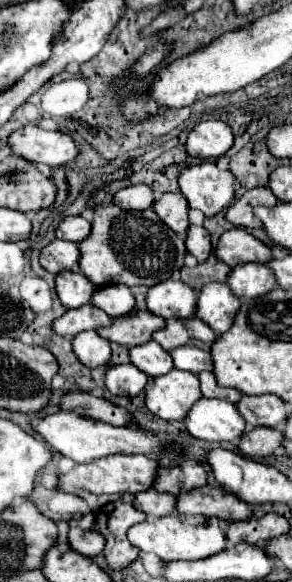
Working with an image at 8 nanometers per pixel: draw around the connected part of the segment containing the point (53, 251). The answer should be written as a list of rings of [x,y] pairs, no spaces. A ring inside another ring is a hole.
[[[52,240],[48,246],[42,248],[40,252],[40,264],[44,270],[50,274],[58,274],[62,270],[76,270],[78,264],[78,244],[76,242],[62,242],[62,240]]]

